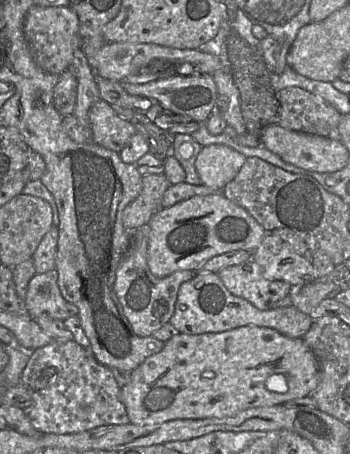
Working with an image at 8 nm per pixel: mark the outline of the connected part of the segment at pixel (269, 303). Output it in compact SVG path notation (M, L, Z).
M252 258L245 263L227 266L217 274L233 295L246 299L260 310L275 308L276 303L292 291L292 286L285 281L266 279Z

